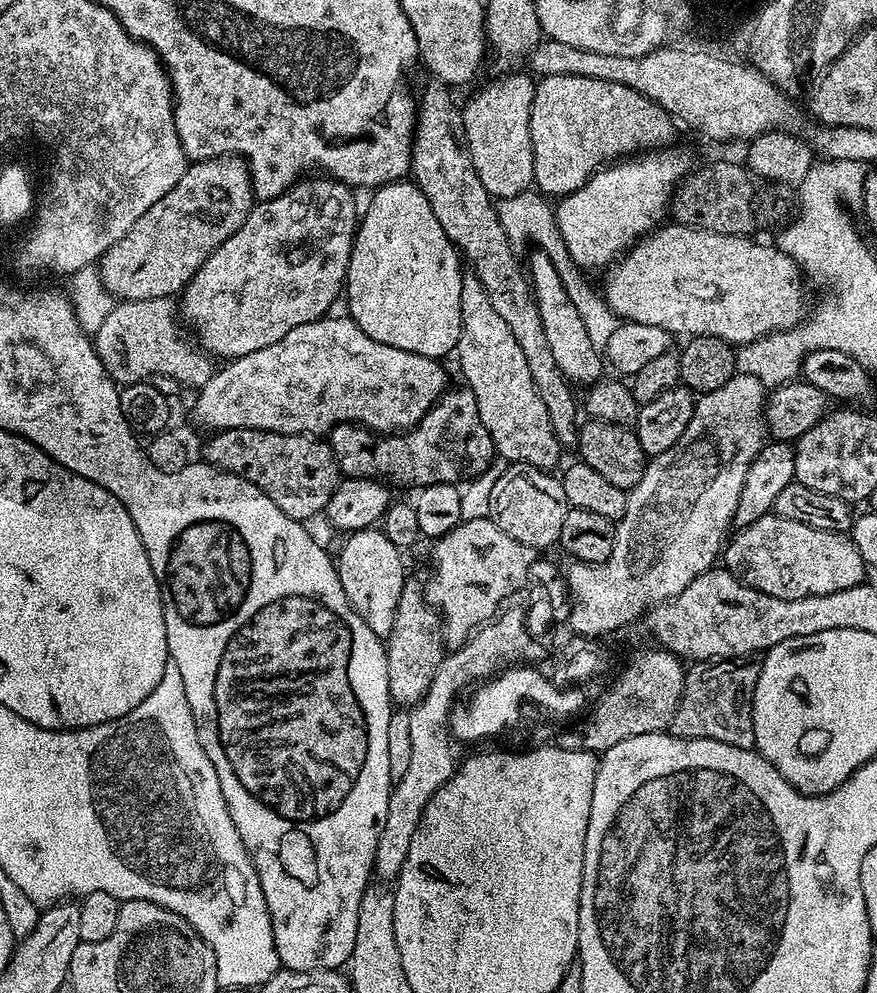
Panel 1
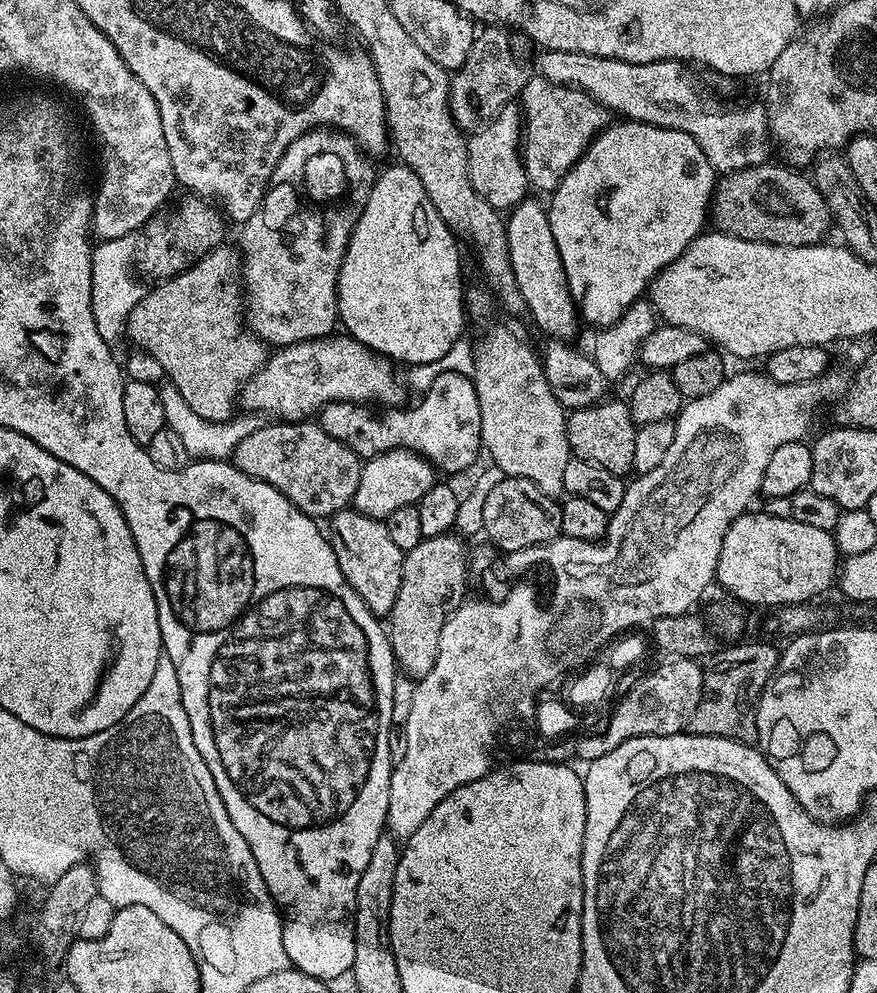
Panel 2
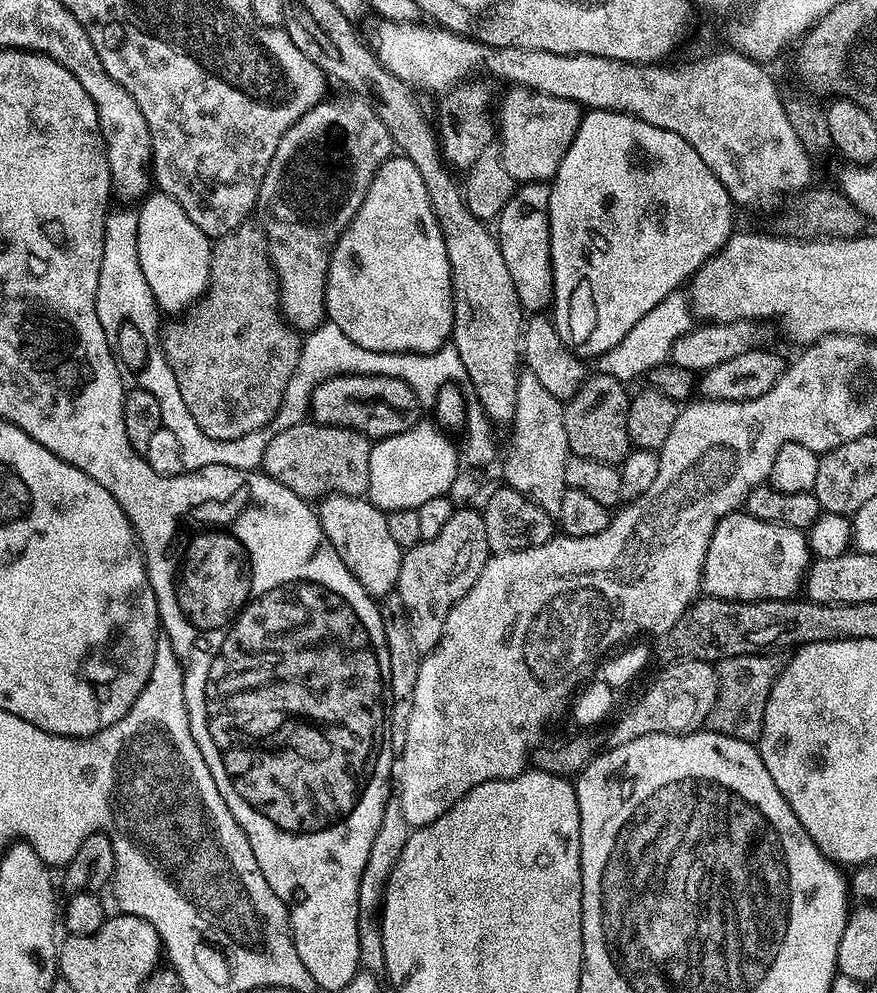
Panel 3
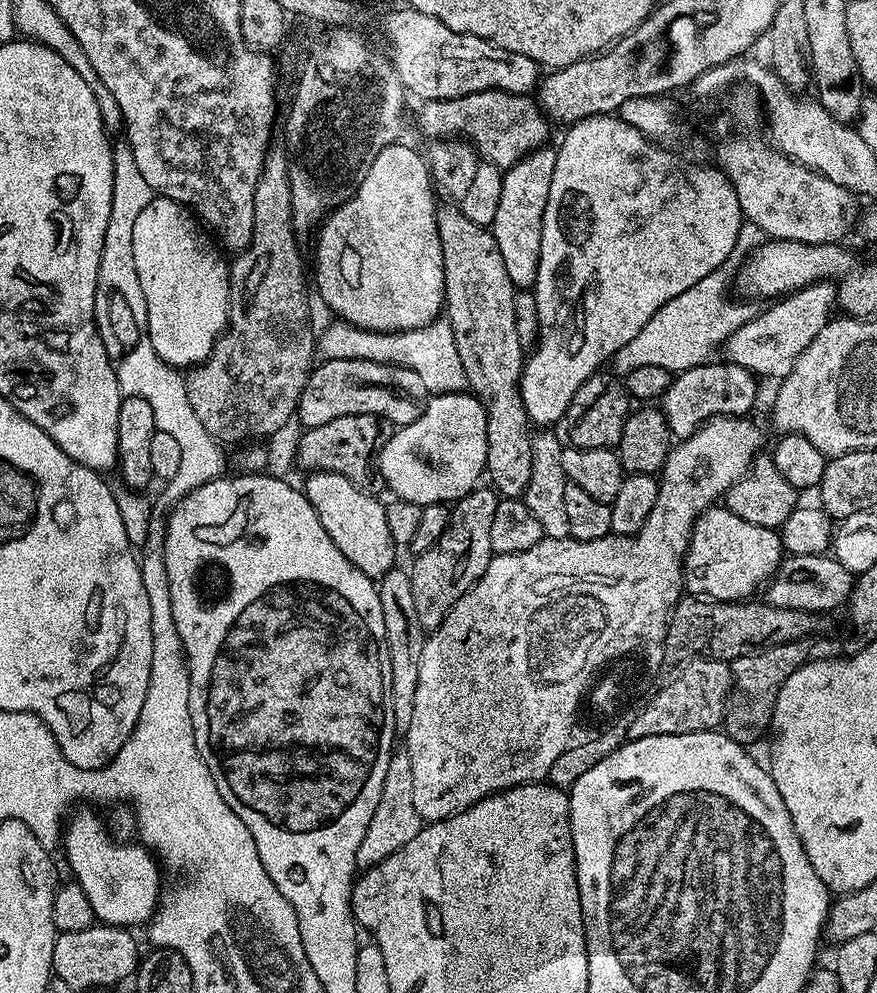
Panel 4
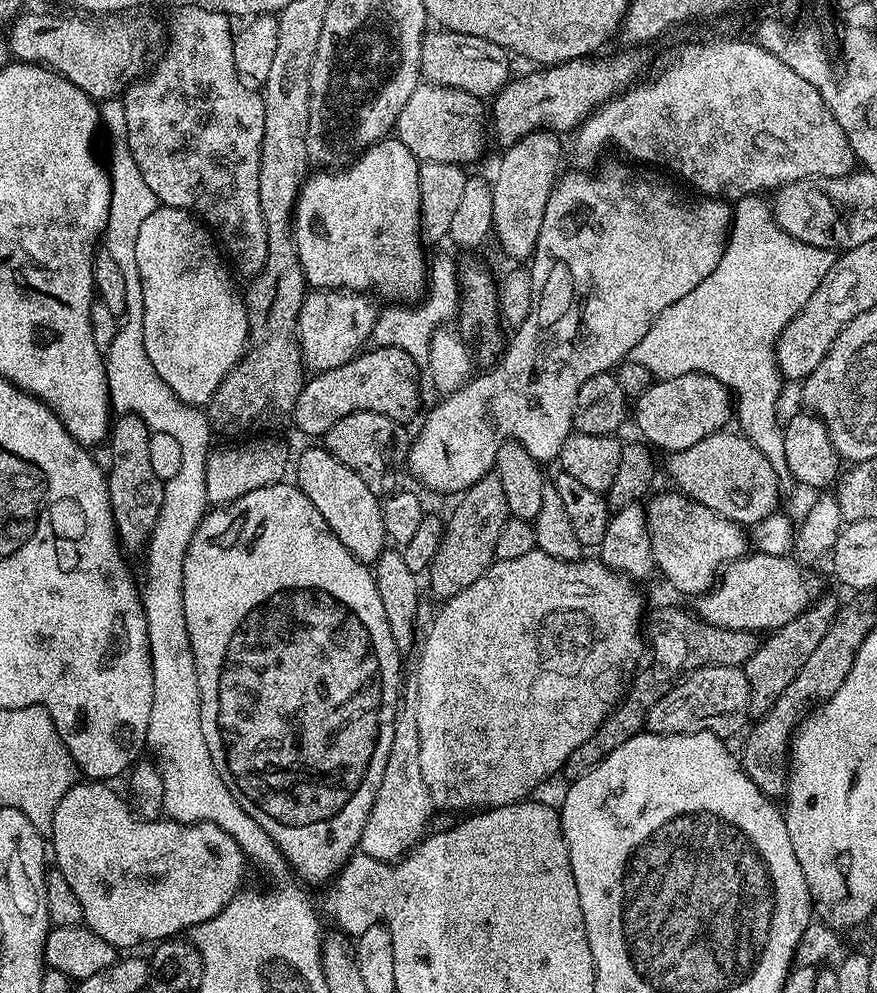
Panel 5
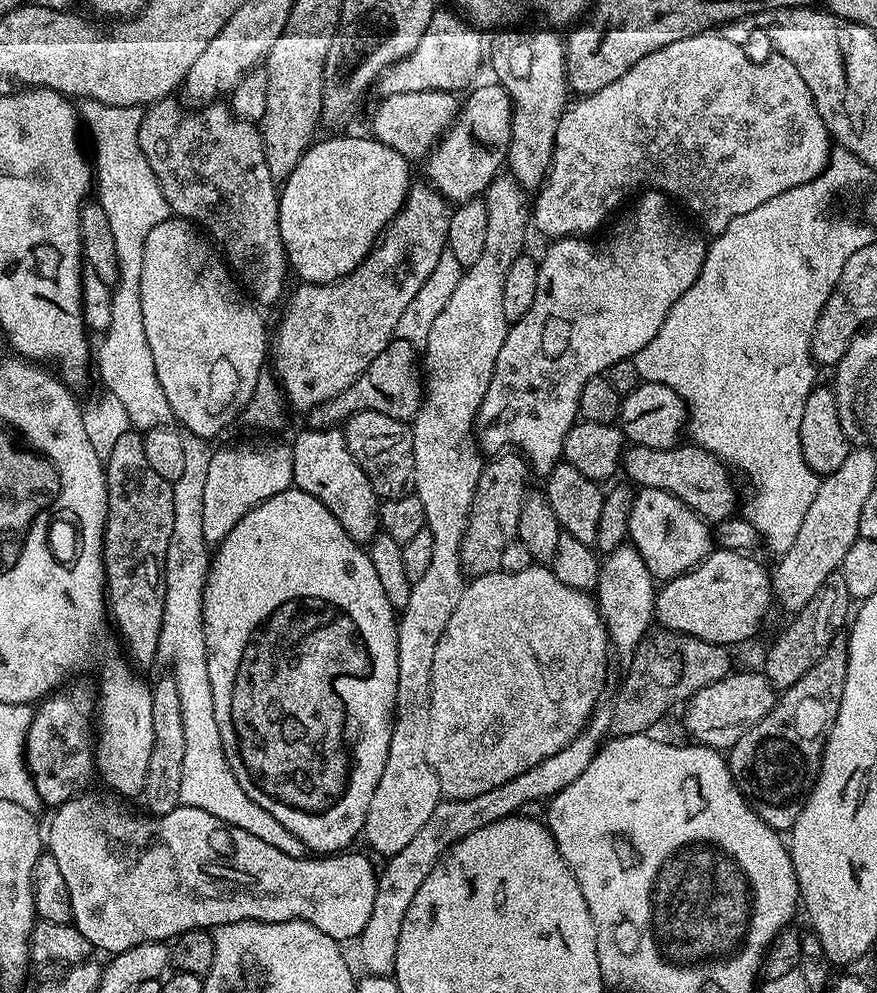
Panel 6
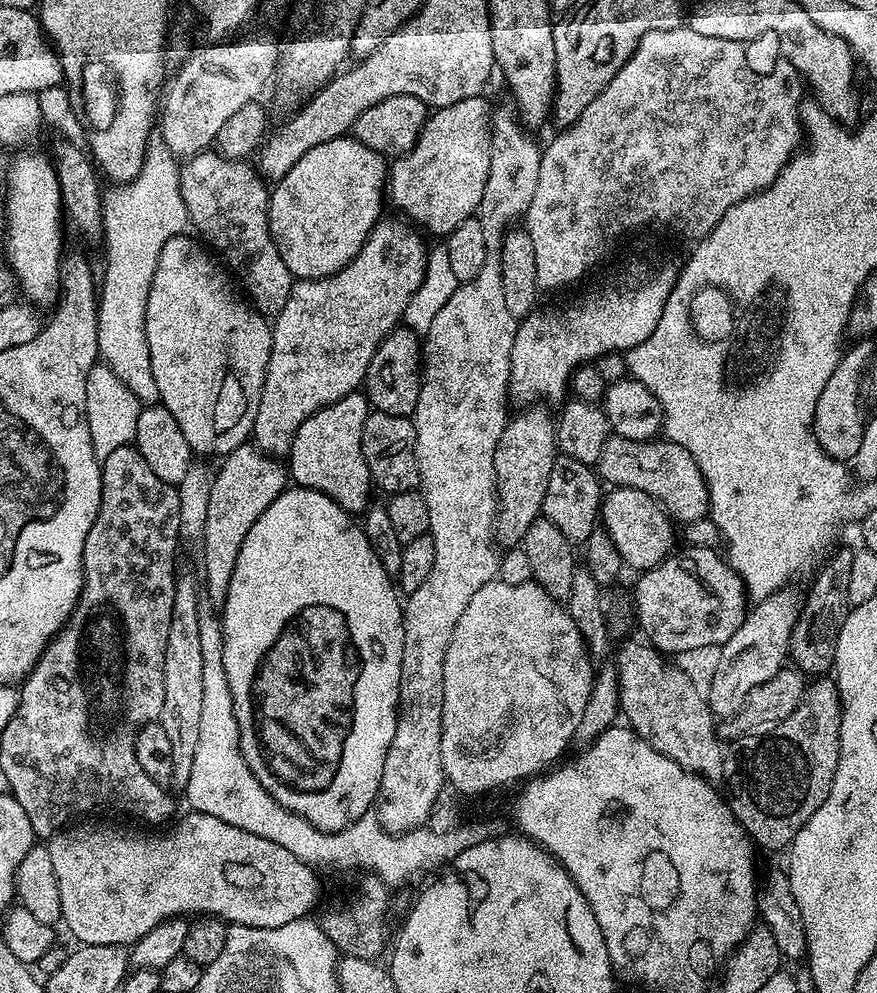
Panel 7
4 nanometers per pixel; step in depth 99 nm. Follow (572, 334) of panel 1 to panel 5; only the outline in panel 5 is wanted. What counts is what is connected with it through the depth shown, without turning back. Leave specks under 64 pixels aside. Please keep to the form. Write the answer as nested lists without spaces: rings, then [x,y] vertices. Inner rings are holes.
[[[541,130],[531,132],[516,140],[508,148],[503,149],[504,157],[496,168],[496,180],[491,181],[492,193],[494,194],[494,222],[492,231],[495,239],[498,238],[504,252],[512,262],[528,262],[536,254],[538,234],[542,234],[542,218],[546,218],[546,202],[550,202],[550,194],[556,186],[560,169],[560,140],[561,137],[555,132]]]

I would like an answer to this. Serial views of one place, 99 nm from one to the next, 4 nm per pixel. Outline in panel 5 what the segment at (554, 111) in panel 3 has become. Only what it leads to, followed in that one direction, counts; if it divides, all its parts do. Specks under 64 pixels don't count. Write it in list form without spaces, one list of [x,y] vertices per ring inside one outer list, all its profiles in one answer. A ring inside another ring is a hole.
[[[421,82],[410,94],[406,106],[402,106],[394,136],[421,162],[469,166],[484,152],[484,132],[486,136],[486,104],[481,97],[466,90]]]

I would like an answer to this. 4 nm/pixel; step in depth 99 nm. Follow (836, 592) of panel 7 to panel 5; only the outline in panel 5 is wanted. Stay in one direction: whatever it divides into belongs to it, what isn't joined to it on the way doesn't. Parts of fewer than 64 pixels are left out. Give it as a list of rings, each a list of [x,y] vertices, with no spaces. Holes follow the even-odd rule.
[[[828,594],[821,595],[816,601],[794,618],[794,622],[786,622],[786,626],[776,629],[775,632],[765,635],[756,653],[744,663],[743,670],[750,686],[750,712],[753,717],[764,716],[778,702],[782,690],[794,682],[794,674],[802,670],[806,658],[816,649],[818,642],[826,638],[826,630],[830,630],[830,622],[834,622],[838,601]]]

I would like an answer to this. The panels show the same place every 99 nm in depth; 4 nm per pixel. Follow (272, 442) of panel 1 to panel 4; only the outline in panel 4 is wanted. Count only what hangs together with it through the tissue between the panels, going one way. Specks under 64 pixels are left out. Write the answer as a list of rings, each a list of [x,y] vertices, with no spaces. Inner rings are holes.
[[[350,414],[346,418],[334,418],[334,422],[322,422],[322,426],[309,428],[301,435],[295,463],[308,472],[342,474],[342,478],[350,478],[350,482],[367,489],[372,476],[374,480],[374,461],[382,440],[380,427],[381,421],[370,414]]]

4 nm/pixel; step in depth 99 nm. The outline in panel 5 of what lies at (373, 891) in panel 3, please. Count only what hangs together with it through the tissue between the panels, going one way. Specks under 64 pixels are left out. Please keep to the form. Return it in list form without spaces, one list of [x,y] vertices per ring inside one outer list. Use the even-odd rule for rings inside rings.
[[[408,686],[403,689],[402,692],[402,707],[399,709],[396,717],[396,725],[394,726],[394,738],[390,741],[390,754],[386,758],[386,770],[382,770],[382,782],[378,782],[378,794],[374,798],[374,806],[370,806],[370,814],[366,818],[366,826],[362,826],[362,838],[358,845],[359,851],[363,855],[374,858],[375,860],[387,860],[389,862],[395,862],[405,854],[412,851],[417,844],[420,843],[422,837],[425,835],[426,830],[424,827],[428,824],[428,819],[431,818],[432,812],[434,813],[434,805],[430,798],[430,790],[426,790],[426,782],[422,779],[422,766],[419,762],[419,747],[418,747],[418,710],[416,709],[416,690],[415,687]]]

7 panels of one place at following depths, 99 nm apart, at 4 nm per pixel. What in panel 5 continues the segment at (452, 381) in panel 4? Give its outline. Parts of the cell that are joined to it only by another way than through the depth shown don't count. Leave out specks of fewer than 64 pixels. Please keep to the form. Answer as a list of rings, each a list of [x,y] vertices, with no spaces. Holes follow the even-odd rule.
[[[440,254],[429,263],[426,291],[422,300],[415,304],[390,304],[379,311],[372,331],[371,343],[379,348],[396,348],[410,354],[418,364],[425,363],[429,356],[433,335],[443,327],[459,309],[460,285],[457,282],[459,265],[448,254]]]

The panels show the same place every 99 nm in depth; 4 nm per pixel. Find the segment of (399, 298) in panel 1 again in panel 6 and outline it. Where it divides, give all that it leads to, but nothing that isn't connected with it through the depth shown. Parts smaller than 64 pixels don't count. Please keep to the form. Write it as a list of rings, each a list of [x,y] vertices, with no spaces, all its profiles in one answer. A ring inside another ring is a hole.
[[[332,134],[329,140],[317,139],[312,147],[306,150],[306,154],[298,162],[298,166],[294,166],[294,170],[288,175],[288,179],[283,181],[278,192],[280,198],[280,233],[284,243],[284,255],[288,257],[291,271],[295,275],[297,272],[301,276],[299,279],[309,284],[329,284],[335,280],[341,280],[346,274],[350,274],[355,270],[367,258],[369,252],[376,247],[378,237],[398,214],[398,210],[404,204],[404,199],[410,187],[410,179],[408,180],[410,162],[402,154],[398,154],[398,150],[390,150],[390,146],[378,142],[368,134],[365,134],[365,136],[340,135],[344,134]]]

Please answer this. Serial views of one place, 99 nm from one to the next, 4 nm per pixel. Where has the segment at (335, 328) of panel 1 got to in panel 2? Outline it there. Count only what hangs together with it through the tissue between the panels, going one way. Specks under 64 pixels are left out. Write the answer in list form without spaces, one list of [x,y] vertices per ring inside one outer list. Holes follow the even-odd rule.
[[[347,334],[303,340],[277,347],[246,382],[238,404],[245,413],[267,414],[284,422],[307,421],[336,400],[373,406],[400,406],[405,403],[406,384],[401,377],[400,380],[396,377],[392,368],[395,368],[393,361],[377,356]]]

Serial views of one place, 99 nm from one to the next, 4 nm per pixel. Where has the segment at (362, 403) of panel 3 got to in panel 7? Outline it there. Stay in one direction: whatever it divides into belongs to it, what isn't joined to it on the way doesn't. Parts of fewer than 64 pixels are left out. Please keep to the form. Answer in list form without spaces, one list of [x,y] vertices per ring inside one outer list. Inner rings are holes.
[[[397,326],[378,346],[368,372],[364,376],[362,388],[368,397],[369,405],[375,411],[411,417],[418,406],[421,379],[421,337],[407,326]]]

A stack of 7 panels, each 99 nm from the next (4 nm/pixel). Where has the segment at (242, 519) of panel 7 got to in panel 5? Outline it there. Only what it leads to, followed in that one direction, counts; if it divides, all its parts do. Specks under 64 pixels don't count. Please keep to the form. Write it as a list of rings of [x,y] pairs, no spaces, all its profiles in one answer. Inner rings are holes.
[[[244,438],[241,444],[213,447],[206,458],[206,494],[212,506],[223,506],[262,486],[281,483],[290,472],[290,456],[276,438]]]

